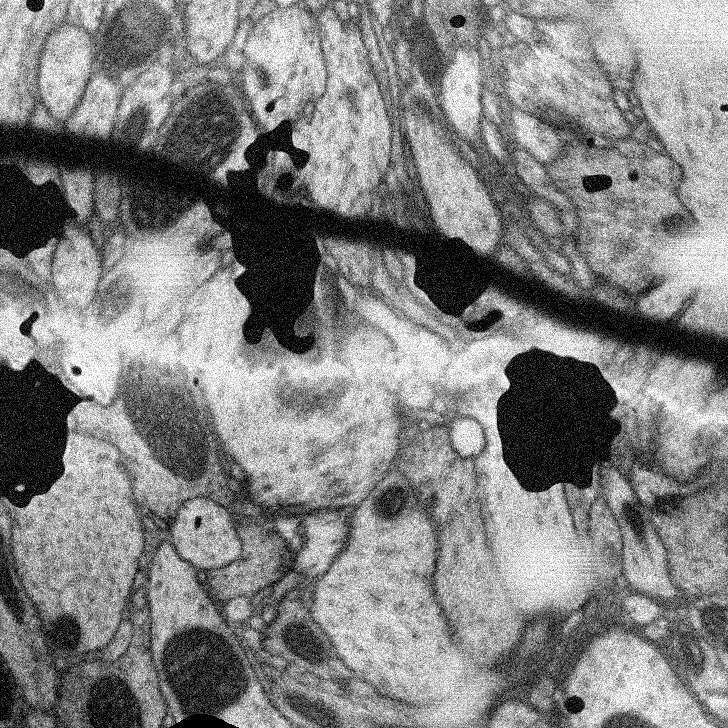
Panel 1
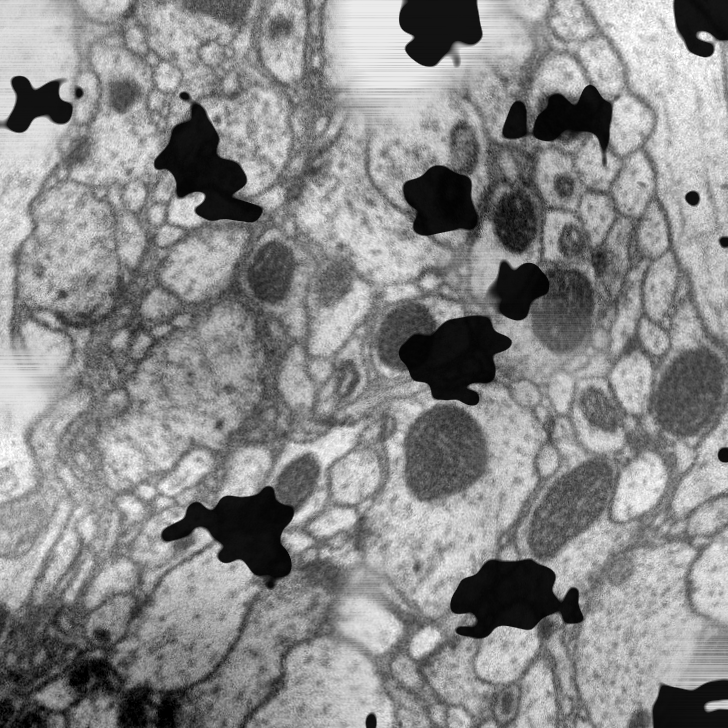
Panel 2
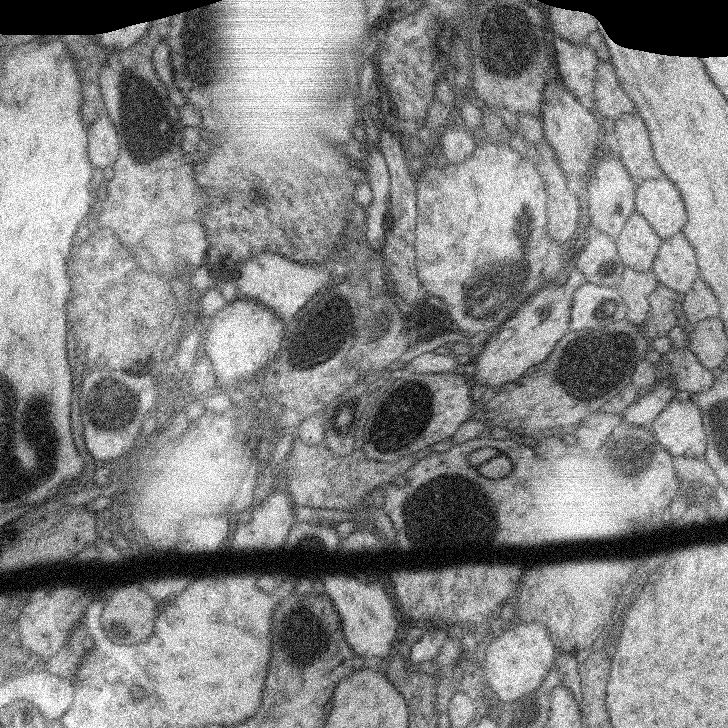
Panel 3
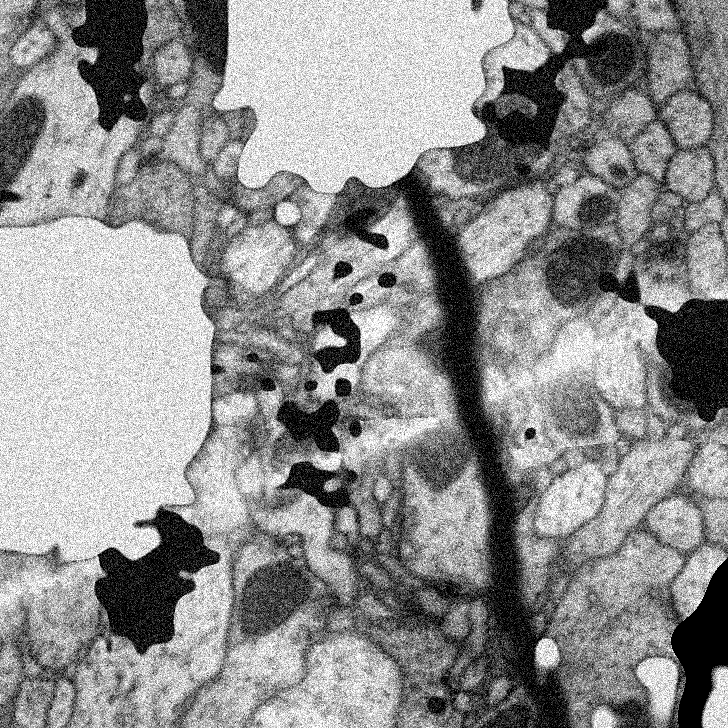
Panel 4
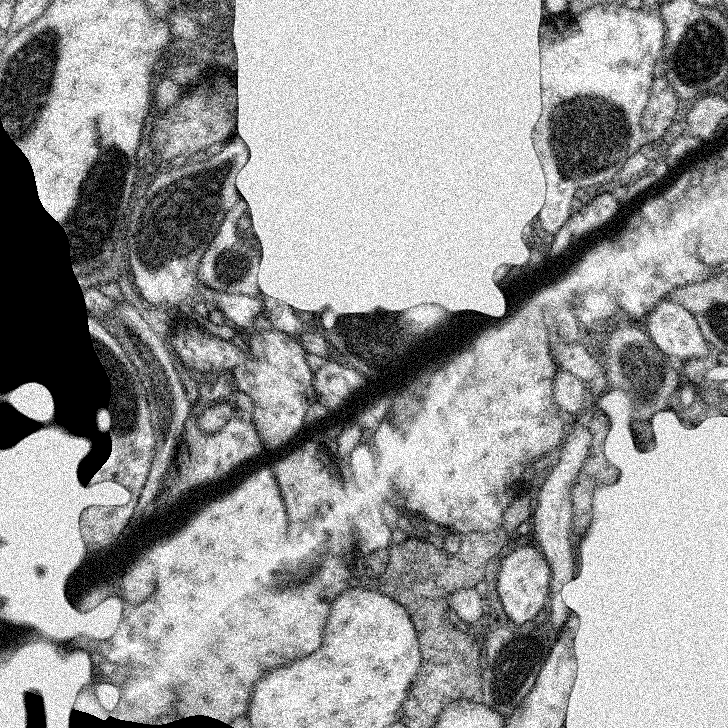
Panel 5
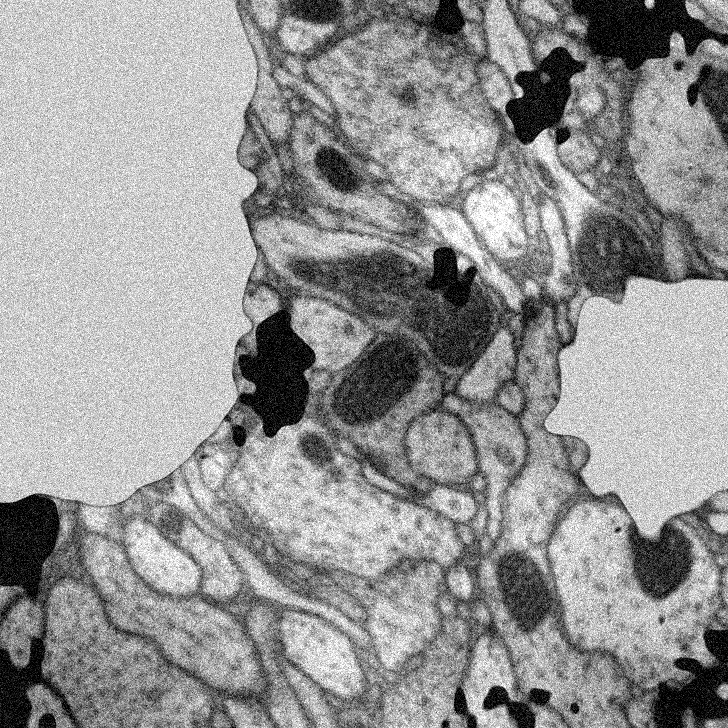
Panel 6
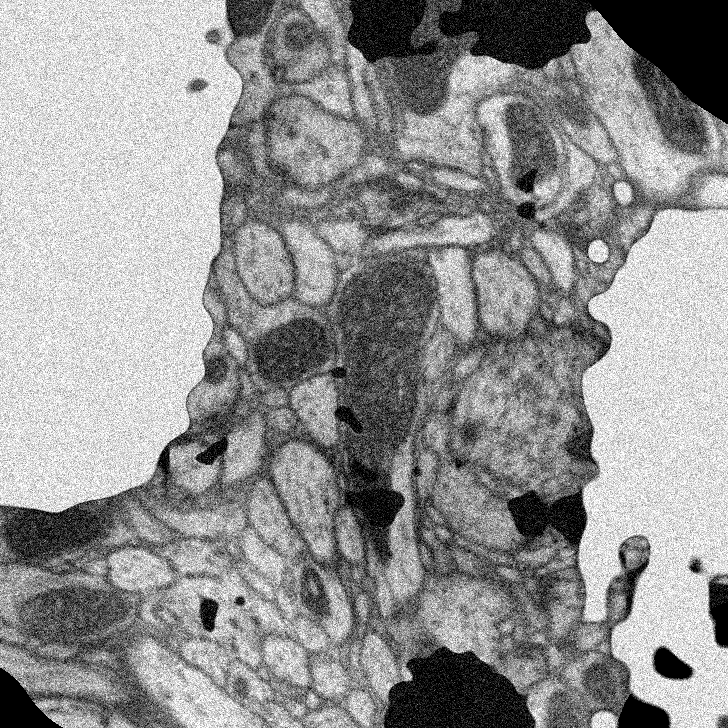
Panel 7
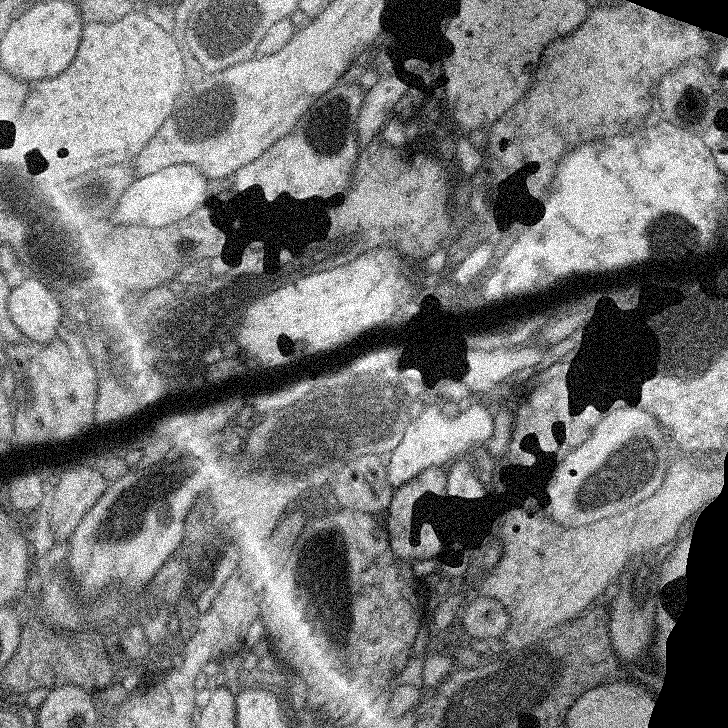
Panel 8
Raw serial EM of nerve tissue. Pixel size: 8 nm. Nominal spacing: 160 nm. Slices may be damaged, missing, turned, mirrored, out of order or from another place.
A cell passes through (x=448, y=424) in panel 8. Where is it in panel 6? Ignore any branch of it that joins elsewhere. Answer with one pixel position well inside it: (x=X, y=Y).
(x=458, y=235)

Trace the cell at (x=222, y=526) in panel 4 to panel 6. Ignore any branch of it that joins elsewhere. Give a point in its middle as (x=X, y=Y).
(x=501, y=444)

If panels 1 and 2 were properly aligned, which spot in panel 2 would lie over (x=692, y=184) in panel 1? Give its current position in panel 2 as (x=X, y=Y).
(x=20, y=222)

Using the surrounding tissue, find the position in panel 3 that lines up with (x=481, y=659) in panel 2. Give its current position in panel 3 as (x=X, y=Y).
(x=492, y=664)

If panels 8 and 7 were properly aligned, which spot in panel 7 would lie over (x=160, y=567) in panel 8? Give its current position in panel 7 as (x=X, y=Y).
(x=441, y=596)

